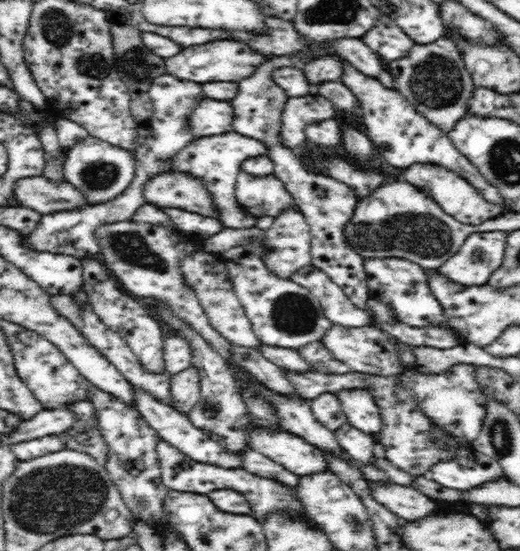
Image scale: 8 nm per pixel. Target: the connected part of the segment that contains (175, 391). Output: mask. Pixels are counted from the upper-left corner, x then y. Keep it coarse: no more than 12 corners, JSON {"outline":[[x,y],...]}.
{"outline":[[191,365],[170,378],[172,407],[188,416],[201,397]]}

